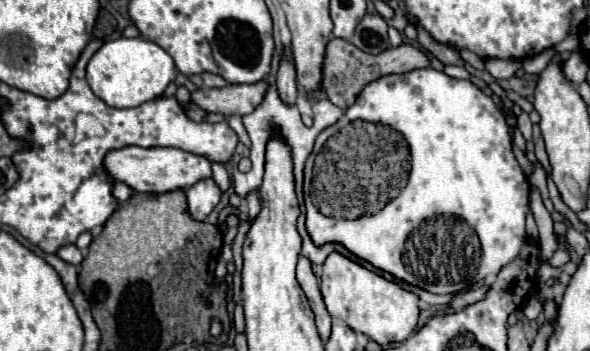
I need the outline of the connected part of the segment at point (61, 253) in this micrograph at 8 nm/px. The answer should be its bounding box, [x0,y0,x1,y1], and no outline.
[58,245,82,265]

